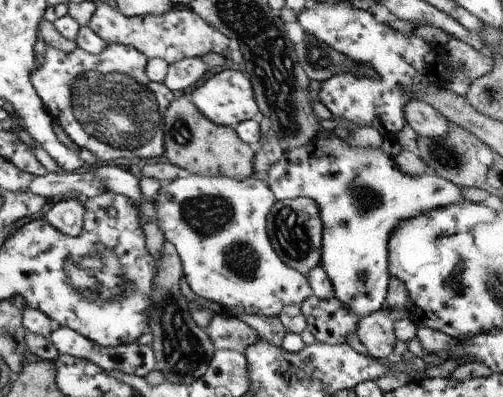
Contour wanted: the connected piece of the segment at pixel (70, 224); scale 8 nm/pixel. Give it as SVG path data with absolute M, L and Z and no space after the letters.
M61 199L44 214L44 220L57 231L68 236L76 236L81 231L85 206L77 199Z

